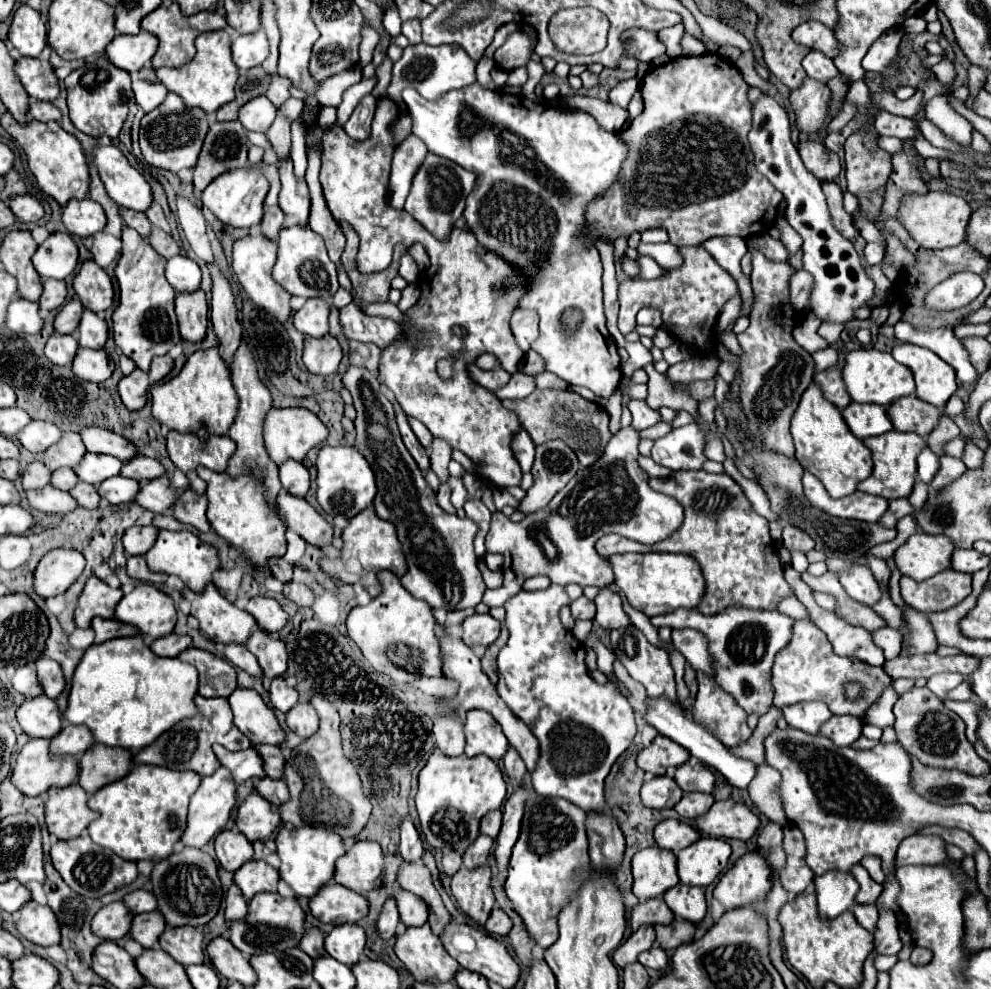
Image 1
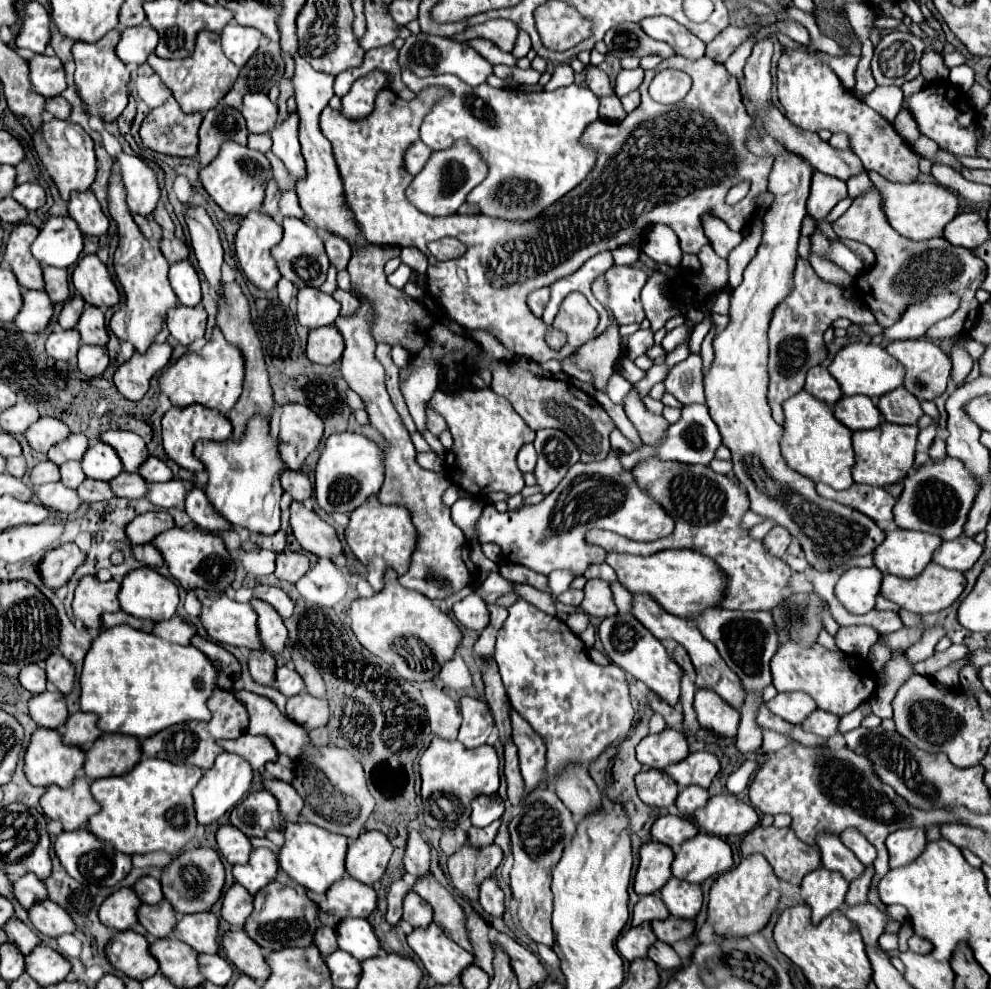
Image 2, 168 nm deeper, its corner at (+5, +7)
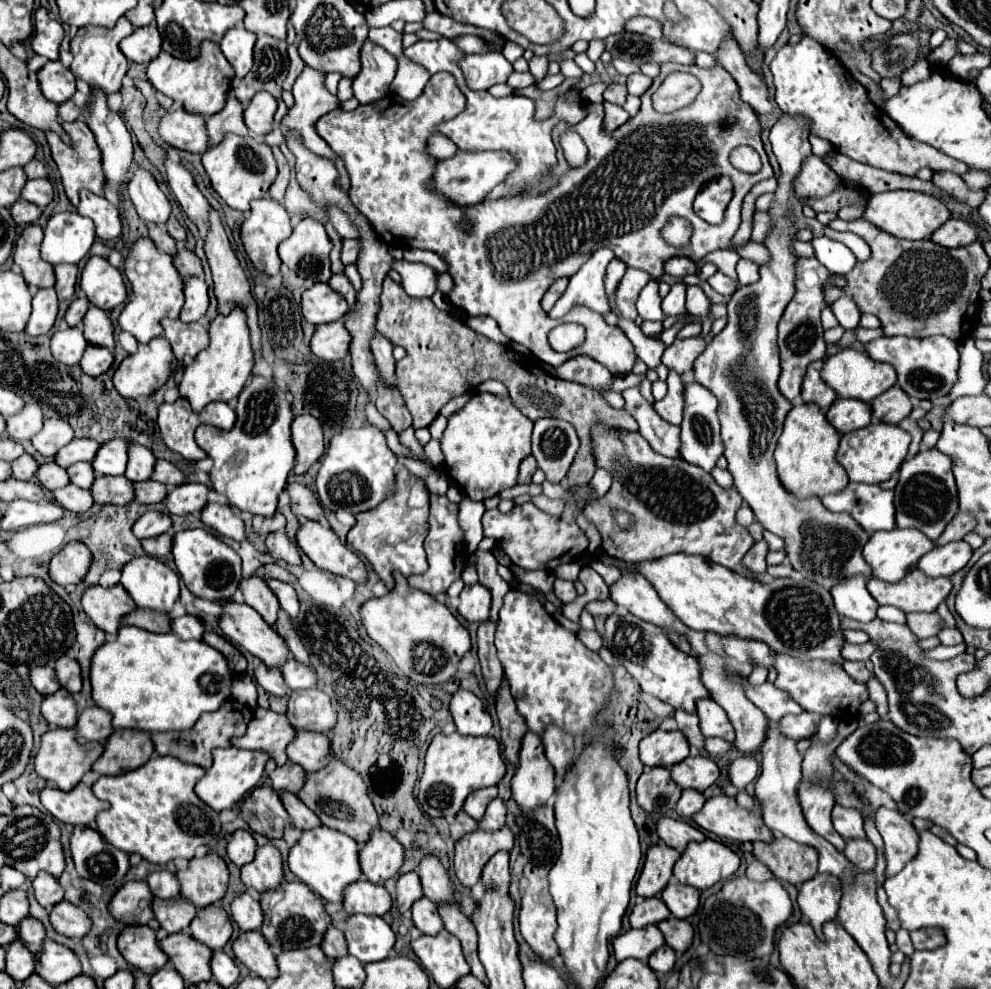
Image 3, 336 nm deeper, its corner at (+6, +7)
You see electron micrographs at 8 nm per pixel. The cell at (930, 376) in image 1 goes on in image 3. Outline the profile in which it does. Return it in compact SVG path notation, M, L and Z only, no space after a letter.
M879 337L865 345L865 351L875 361L891 363L897 371L897 385L915 399L935 401L945 397L953 383L957 381L959 369L959 351L957 343L947 337L927 337L927 339L911 339L911 337Z

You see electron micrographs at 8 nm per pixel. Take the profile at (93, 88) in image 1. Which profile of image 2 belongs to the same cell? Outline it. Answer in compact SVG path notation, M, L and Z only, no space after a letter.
M112 29L96 43L76 41L72 47L72 55L76 61L74 81L78 85L78 95L84 101L86 111L90 115L100 115L104 121L114 121L128 105L126 85L130 81L130 69L116 55L116 45L120 41L120 35L122 35L120 29Z

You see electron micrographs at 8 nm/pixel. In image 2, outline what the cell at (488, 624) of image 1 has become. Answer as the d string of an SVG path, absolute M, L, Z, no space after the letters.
M474 591L468 597L464 597L462 601L454 603L452 611L454 611L454 617L462 625L466 625L466 627L470 627L474 631L482 631L490 621L486 601L482 599L482 595L478 595L478 591Z

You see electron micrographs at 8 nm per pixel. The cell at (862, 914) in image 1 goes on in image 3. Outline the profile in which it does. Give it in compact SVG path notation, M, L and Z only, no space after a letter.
M855 839L847 841L843 855L857 867L861 873L869 873L875 867L875 849L869 839Z

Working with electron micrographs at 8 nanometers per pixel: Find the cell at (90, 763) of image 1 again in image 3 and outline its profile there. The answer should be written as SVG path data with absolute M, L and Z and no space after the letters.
M115 729L103 745L101 757L93 763L99 775L123 775L149 761L155 753L151 735L135 729Z

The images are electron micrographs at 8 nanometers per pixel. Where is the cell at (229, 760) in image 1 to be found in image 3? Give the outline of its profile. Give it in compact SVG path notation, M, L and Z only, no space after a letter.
M257 707L247 733L243 737L233 737L231 745L237 749L263 751L271 759L275 759L275 763L283 765L287 761L285 747L293 737L295 729L289 725L285 715Z

